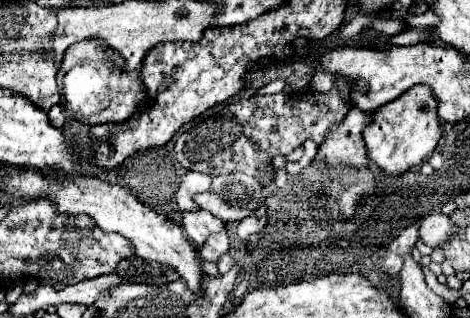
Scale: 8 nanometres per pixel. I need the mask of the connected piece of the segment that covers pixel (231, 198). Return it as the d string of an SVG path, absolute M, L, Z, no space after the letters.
M245 173L213 177L207 193L197 193L195 203L211 211L225 223L235 223L249 217L263 203L263 187Z

